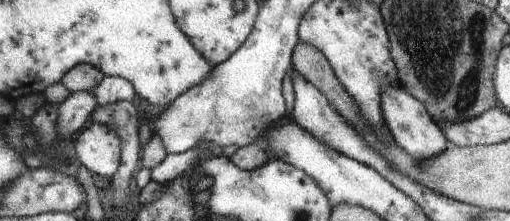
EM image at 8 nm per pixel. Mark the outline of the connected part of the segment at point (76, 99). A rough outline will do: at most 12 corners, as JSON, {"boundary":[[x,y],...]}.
{"boundary":[[79,91],[61,106],[58,130],[76,138],[95,114],[93,91]]}

